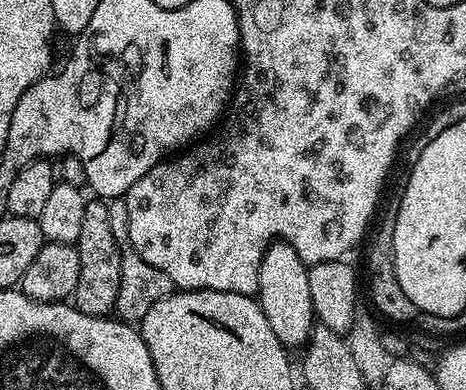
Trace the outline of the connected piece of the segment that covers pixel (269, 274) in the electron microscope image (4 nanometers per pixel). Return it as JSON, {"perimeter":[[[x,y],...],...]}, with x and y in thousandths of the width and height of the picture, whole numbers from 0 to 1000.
{"perimeter":[[[607,618],[588,621],[567,641],[562,679],[554,690],[549,756],[558,790],[562,803],[571,803],[571,823],[579,823],[579,844],[588,844],[588,864],[597,864],[614,895],[650,892],[674,836],[661,690],[663,677],[652,674],[631,636]]]}

